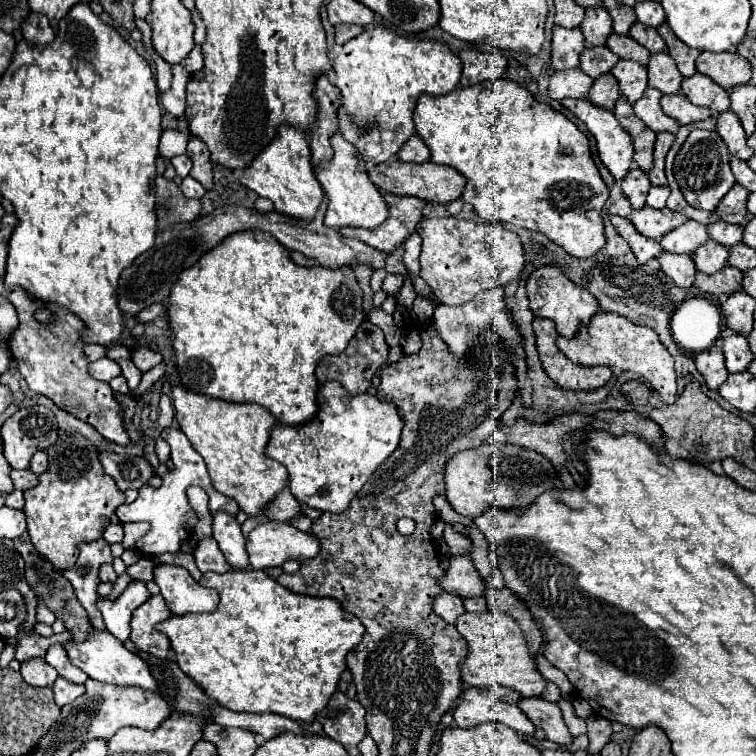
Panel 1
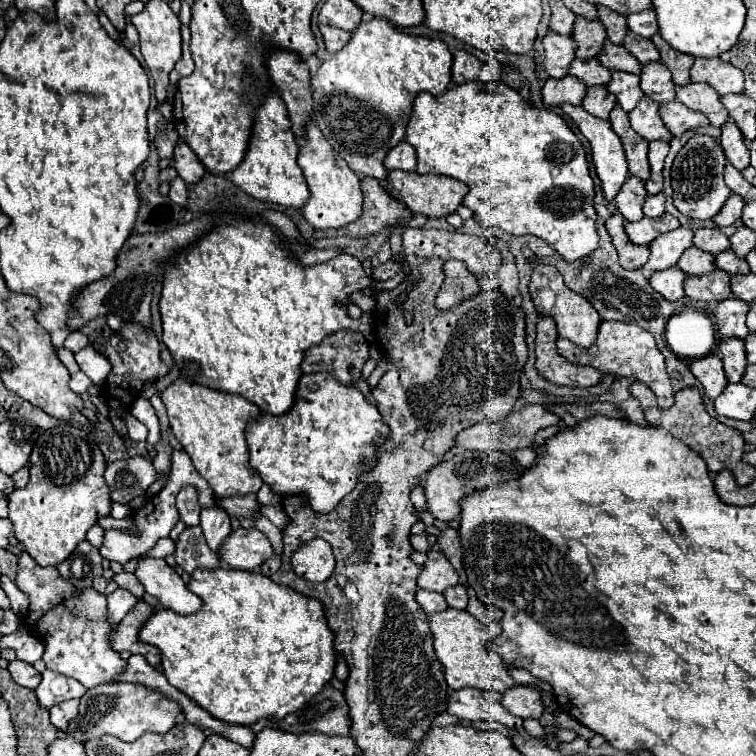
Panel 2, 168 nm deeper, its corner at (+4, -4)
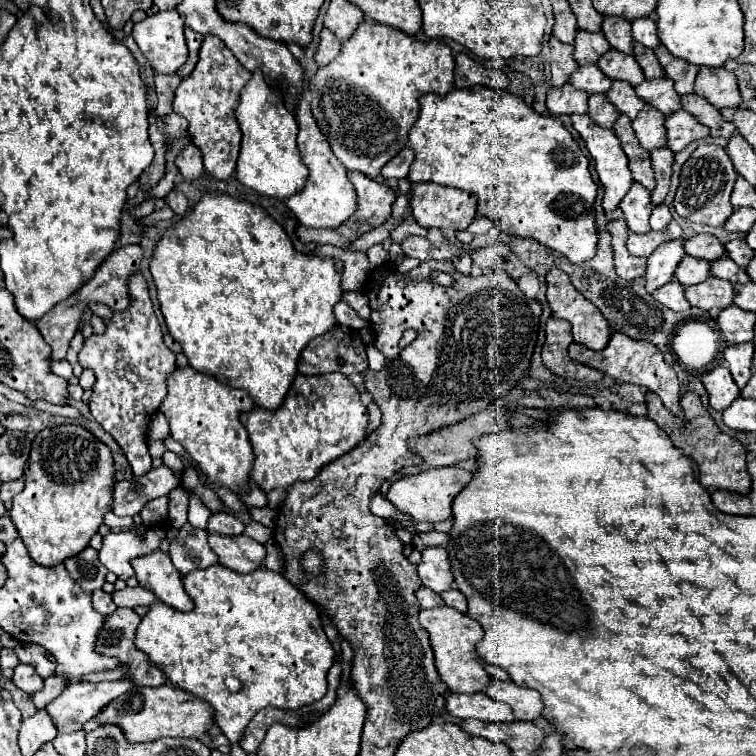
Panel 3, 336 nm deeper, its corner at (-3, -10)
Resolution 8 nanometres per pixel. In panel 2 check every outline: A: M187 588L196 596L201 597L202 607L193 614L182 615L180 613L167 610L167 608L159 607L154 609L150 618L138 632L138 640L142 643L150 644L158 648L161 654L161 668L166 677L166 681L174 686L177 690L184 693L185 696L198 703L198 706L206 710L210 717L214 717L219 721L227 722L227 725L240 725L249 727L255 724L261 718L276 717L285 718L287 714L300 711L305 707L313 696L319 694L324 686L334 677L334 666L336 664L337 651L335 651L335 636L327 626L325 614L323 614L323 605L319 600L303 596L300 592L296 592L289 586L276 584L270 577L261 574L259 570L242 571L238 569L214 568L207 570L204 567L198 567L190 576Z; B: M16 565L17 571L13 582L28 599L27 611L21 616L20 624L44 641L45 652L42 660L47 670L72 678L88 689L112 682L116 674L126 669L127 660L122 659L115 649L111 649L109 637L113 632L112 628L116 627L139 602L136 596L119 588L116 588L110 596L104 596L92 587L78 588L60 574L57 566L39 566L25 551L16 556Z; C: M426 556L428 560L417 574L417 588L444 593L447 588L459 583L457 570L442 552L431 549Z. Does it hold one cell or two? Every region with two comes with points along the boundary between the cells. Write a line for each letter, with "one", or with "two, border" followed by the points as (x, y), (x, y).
A: one
B: two, border (107, 596), (106, 617), (112, 627)
C: one

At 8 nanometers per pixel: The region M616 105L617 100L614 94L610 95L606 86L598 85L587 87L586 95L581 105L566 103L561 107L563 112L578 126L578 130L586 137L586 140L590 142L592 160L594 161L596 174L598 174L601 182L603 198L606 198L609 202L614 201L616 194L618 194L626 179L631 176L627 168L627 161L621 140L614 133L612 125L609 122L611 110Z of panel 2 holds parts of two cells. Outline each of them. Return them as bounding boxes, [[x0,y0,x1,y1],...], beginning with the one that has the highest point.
[[581,85,617,120],[561,103,631,202]]

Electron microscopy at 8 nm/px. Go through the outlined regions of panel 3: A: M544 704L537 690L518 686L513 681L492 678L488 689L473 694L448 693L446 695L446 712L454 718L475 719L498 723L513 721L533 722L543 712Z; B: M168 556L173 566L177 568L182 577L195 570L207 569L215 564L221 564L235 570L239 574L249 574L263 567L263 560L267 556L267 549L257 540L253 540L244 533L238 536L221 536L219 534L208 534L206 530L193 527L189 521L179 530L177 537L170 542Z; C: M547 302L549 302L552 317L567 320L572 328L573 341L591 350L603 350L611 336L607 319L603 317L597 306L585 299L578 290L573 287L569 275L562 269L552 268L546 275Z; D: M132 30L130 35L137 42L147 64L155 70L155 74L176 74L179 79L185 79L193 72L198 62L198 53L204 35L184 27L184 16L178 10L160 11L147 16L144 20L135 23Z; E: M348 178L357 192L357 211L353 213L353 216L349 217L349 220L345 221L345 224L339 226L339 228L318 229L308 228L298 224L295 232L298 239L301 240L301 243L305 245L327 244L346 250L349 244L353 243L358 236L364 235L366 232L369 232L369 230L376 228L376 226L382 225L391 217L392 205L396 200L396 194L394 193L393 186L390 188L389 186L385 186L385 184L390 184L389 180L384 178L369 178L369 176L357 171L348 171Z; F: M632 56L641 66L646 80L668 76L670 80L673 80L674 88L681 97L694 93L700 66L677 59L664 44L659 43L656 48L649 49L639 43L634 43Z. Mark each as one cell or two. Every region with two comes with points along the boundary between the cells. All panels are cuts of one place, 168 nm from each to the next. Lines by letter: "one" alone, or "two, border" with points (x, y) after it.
A: two, border (485, 690), (488, 695), (506, 703), (512, 711), (515, 720)
B: two, border (208, 534), (208, 545), (216, 555), (219, 563)
C: one
D: two, border (184, 27), (183, 35), (187, 46), (187, 57), (176, 73)
E: one
F: two, border (654, 49), (656, 60), (662, 67), (665, 75)

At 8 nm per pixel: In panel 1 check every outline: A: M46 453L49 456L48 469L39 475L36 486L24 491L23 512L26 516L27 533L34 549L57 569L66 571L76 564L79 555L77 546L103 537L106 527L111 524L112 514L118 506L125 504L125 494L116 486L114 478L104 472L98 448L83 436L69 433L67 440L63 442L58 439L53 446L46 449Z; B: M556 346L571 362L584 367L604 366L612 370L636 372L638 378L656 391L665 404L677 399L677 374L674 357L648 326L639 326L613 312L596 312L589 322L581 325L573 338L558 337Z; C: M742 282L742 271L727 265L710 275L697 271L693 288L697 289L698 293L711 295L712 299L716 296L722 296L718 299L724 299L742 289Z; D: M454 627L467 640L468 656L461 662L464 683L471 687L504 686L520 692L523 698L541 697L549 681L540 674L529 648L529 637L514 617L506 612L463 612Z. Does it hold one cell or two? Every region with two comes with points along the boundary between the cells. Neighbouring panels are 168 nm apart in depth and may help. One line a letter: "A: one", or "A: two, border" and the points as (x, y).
A: one
B: one
C: one
D: one

